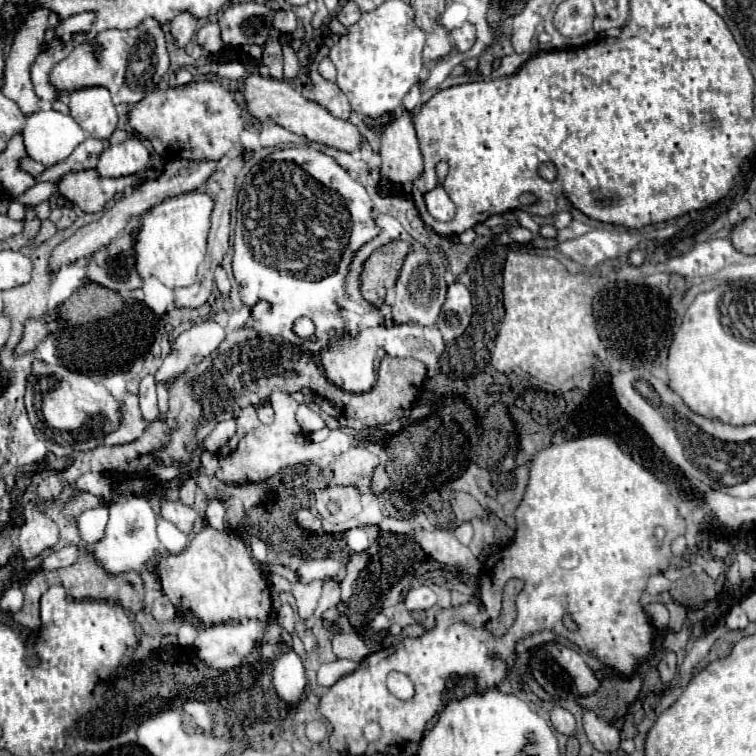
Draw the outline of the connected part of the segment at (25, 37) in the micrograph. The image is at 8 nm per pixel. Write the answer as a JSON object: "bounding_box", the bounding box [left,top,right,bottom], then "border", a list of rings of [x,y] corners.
{"bounding_box":[2,6,50,116],"border":[[[32,6],[28,14],[22,16],[22,22],[20,22],[20,28],[16,30],[14,34],[14,42],[12,42],[12,48],[10,48],[10,54],[8,54],[8,60],[6,60],[6,70],[4,70],[4,88],[2,88],[2,94],[10,100],[14,100],[26,116],[30,116],[32,112],[36,112],[36,104],[38,104],[38,98],[32,90],[32,82],[30,82],[30,68],[36,60],[36,56],[40,54],[42,50],[42,44],[44,44],[44,36],[46,36],[46,30],[50,26],[50,10],[44,8],[44,6]]]}

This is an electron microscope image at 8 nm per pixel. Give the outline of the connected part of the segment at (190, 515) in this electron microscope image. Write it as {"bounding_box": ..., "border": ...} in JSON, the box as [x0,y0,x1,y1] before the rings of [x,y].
{"bounding_box":[160,502,196,534],"border":[[[162,502],[160,516],[166,518],[168,522],[172,522],[178,530],[182,530],[186,534],[192,532],[192,526],[196,520],[196,512],[182,502]]]}

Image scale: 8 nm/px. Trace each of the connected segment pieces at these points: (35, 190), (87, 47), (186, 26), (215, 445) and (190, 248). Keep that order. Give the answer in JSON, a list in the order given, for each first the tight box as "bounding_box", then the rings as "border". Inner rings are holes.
[{"bounding_box":[16,182,58,206],"border":[[[40,182],[40,184],[32,186],[30,190],[26,190],[26,192],[24,192],[20,198],[16,198],[16,200],[24,202],[24,204],[30,204],[30,206],[36,206],[36,204],[48,200],[56,190],[58,190],[58,184],[56,184],[56,182]]]},{"bounding_box":[50,20,168,104],"border":[[[144,20],[140,26],[130,30],[104,30],[92,42],[78,44],[62,62],[50,70],[50,84],[56,90],[56,96],[64,92],[74,92],[80,88],[104,86],[110,90],[114,104],[136,104],[148,96],[168,70],[168,50],[162,26]],[[96,46],[102,46],[102,58],[94,58]]]},{"bounding_box":[170,12,196,48],"border":[[[184,12],[178,14],[172,22],[170,22],[170,34],[176,40],[178,48],[186,48],[186,44],[192,40],[194,32],[196,32],[196,18],[192,18],[192,14]]]},{"bounding_box":[202,418,236,454],"border":[[[230,418],[230,420],[220,422],[220,424],[210,432],[210,436],[204,440],[202,448],[208,450],[208,452],[212,452],[212,454],[216,454],[216,452],[220,450],[220,446],[224,446],[224,444],[234,436],[234,432],[236,432],[236,418]]]},{"bounding_box":[134,192,214,288],"border":[[[204,192],[168,198],[160,206],[154,206],[138,224],[134,244],[138,274],[144,280],[154,276],[170,288],[190,286],[196,280],[198,266],[202,264],[206,254],[206,238],[210,230],[212,208],[214,202]]]}]

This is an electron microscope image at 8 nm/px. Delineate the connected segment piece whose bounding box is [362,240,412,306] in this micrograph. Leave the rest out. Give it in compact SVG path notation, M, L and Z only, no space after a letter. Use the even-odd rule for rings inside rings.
M396 240L382 246L366 260L362 272L362 294L370 304L384 304L386 292L396 284L402 262L410 250L410 244Z

